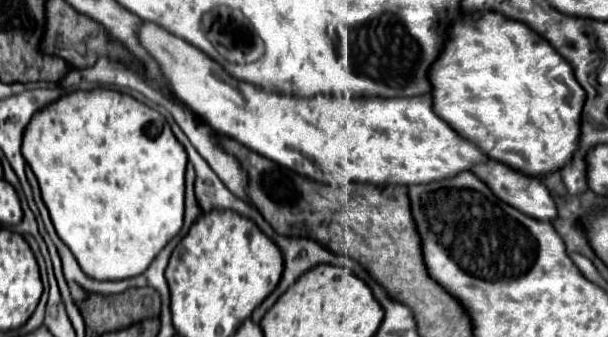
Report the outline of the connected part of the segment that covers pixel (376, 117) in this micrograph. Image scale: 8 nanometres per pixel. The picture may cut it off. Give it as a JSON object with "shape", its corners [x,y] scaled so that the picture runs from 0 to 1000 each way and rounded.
{"shape":[[[248,65],[229,71],[229,125],[242,160],[258,184],[262,208],[275,231],[285,279],[291,279],[314,326],[337,350],[340,368],[387,415],[400,433],[456,475],[456,487],[479,499],[505,528],[531,546],[564,552],[571,540],[610,540],[610,546],[699,546],[715,534],[732,534],[758,504],[775,504],[775,493],[801,475],[801,463],[768,409],[752,398],[732,356],[725,356],[709,320],[709,279],[676,285],[676,291],[620,291],[620,285],[548,285],[521,279],[512,291],[492,291],[475,279],[459,279],[436,267],[429,255],[390,237],[367,214],[367,196],[350,172],[337,166],[317,131],[275,95]]]}

